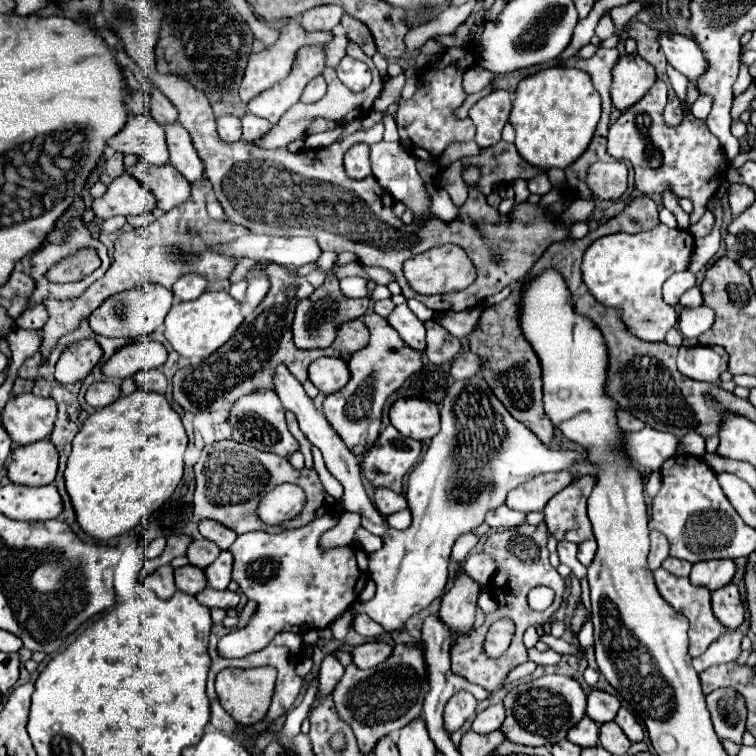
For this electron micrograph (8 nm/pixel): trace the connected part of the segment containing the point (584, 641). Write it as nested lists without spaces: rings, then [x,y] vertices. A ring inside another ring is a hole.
[[[590,619],[582,626],[582,629],[578,633],[578,640],[582,649],[586,649],[594,644],[593,625]]]

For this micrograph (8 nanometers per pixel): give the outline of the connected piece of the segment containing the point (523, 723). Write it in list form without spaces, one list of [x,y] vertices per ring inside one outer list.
[[[540,676],[536,680],[524,680],[514,684],[506,698],[504,698],[504,708],[506,708],[506,720],[502,724],[502,732],[506,740],[514,744],[528,744],[528,746],[554,746],[562,740],[566,740],[568,730],[580,722],[586,714],[586,694],[582,686],[570,678],[570,676]]]

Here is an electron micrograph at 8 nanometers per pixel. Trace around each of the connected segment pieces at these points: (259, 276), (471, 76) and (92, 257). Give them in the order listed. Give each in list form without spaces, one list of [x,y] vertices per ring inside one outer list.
[[[258,268],[248,274],[248,282],[250,282],[248,292],[246,292],[246,296],[248,296],[248,306],[250,306],[250,308],[256,308],[256,306],[264,300],[264,296],[268,294],[270,282],[268,282],[266,272],[264,272],[264,270],[258,270]]]
[[[472,66],[472,68],[464,74],[462,88],[464,88],[464,92],[466,92],[466,94],[480,92],[480,90],[484,90],[484,88],[488,86],[490,78],[492,78],[492,74],[490,74],[490,72],[486,72],[486,70],[482,70],[482,68]]]
[[[82,248],[72,256],[56,262],[48,272],[46,278],[52,282],[76,282],[84,276],[92,274],[100,266],[100,258],[92,248]]]

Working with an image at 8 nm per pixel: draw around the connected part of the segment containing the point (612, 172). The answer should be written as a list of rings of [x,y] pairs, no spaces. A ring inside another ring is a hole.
[[[596,162],[588,168],[588,188],[600,200],[616,200],[624,194],[624,164]]]

